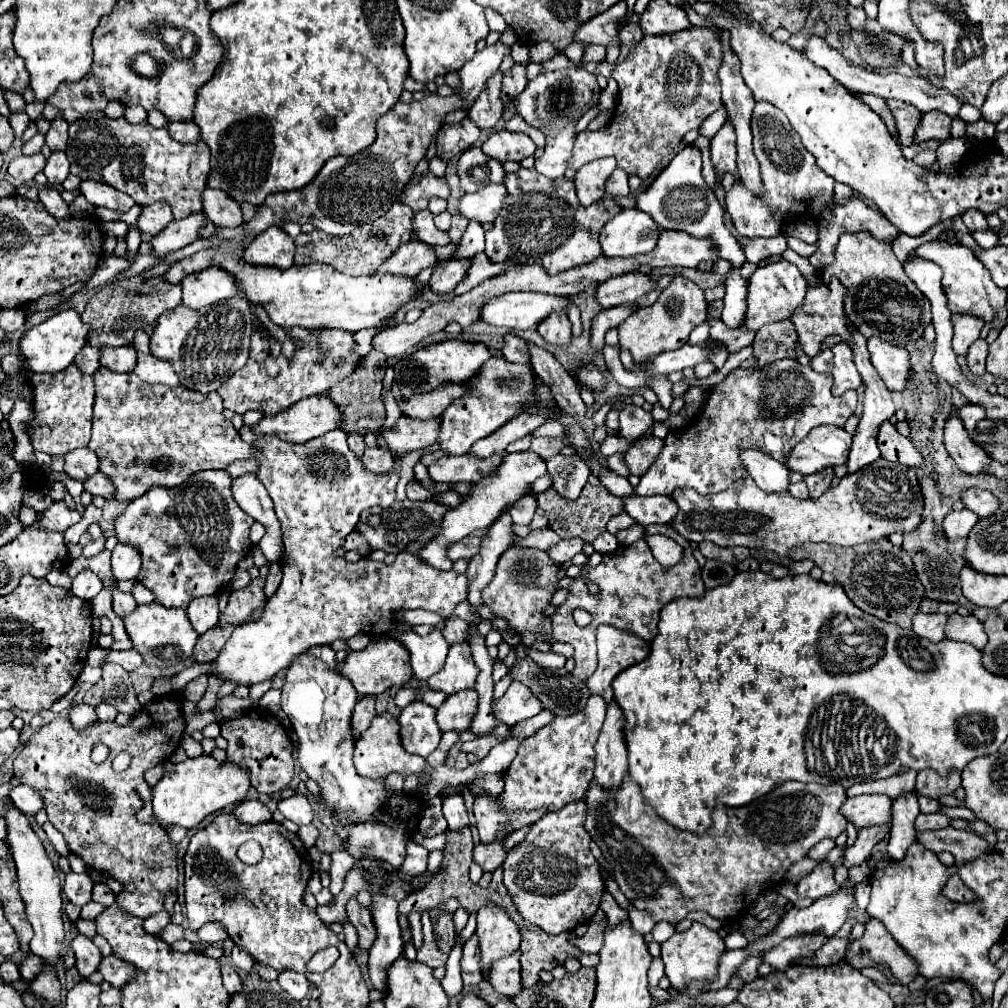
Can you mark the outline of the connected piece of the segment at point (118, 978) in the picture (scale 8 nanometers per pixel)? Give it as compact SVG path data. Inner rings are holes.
M109 955L109 957L103 957L103 963L99 965L99 971L103 973L105 981L109 981L113 987L125 987L127 983L131 983L139 971L135 967L131 967L131 963L115 957L115 955Z

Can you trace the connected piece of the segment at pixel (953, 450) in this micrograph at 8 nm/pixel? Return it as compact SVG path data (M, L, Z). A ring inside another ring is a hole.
M949 415L945 427L945 447L955 459L957 467L967 475L981 475L991 463L991 457L971 441L961 419L953 415Z

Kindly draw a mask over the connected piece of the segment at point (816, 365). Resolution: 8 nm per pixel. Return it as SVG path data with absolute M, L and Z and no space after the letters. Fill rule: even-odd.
M823 345L823 351L819 355L815 355L815 357L811 357L809 367L815 373L831 373L831 367L833 367L833 351L831 351L831 347Z

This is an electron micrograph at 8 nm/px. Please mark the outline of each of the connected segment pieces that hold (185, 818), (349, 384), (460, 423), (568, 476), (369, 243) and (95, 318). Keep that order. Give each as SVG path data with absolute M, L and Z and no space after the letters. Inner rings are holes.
M211 755L187 759L171 767L167 763L163 779L153 787L153 813L161 825L181 825L191 829L199 825L207 815L241 803L251 787L249 775L251 771L247 771L247 767L239 767L229 759L221 763Z
M373 349L367 355L367 359L363 359L363 367L359 367L359 371L355 371L355 375L351 375L351 379L339 381L329 391L329 397L339 407L343 407L343 415L347 415L347 423L341 427L345 433L351 433L351 431L367 433L367 431L379 431L381 429L383 419L385 419L385 405L383 405L383 399L381 399L385 369L387 369L387 357L381 351Z
M493 353L491 359L483 365L483 371L469 381L469 389L463 399L457 399L447 407L441 417L441 435L439 445L441 449L449 451L449 455L463 455L471 449L471 445L493 431L497 431L507 419L517 415L527 401L527 395L533 391L535 375L517 363L507 363L503 355Z
M555 455L547 461L547 471L557 491L567 499L577 499L589 477L589 467L579 455Z
M393 203L383 217L359 227L351 235L335 237L319 229L315 229L313 233L301 233L295 239L295 247L297 247L295 265L307 265L307 263L319 261L319 263L333 265L337 271L347 275L371 275L397 251L397 247L411 241L411 235L413 235L411 215L413 215L411 207L407 207L405 203Z
M145 273L129 279L129 281L117 281L113 285L105 285L99 293L95 293L81 319L91 325L91 335L87 337L87 343L93 347L121 347L131 345L137 331L143 331L145 325L155 327L157 319L175 307L183 303L181 299L181 285L169 283L163 275L155 275L151 279L145 277Z

